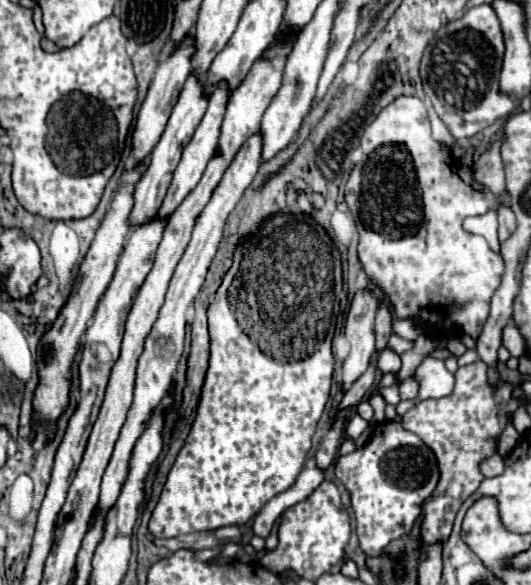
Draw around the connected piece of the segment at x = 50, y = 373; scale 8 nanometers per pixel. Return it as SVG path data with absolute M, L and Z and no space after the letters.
M138 164L124 174L124 180L122 180L118 192L114 194L112 206L106 212L106 216L104 216L98 232L96 232L96 238L94 238L90 250L86 252L86 256L80 264L80 270L78 270L78 276L74 280L72 290L70 290L70 296L66 298L66 302L64 302L58 318L54 320L52 328L42 336L42 340L38 344L38 352L36 352L38 386L34 390L34 400L32 400L32 438L42 436L46 442L54 440L56 430L58 430L58 420L70 406L72 362L74 362L74 356L80 348L80 338L88 328L88 320L92 318L92 314L100 302L100 296L106 292L106 288L114 276L114 268L116 268L120 252L124 250L126 236L130 234L128 216L130 216L130 210L134 206L132 194L134 194L134 184L142 176L142 170L144 170L144 164Z

